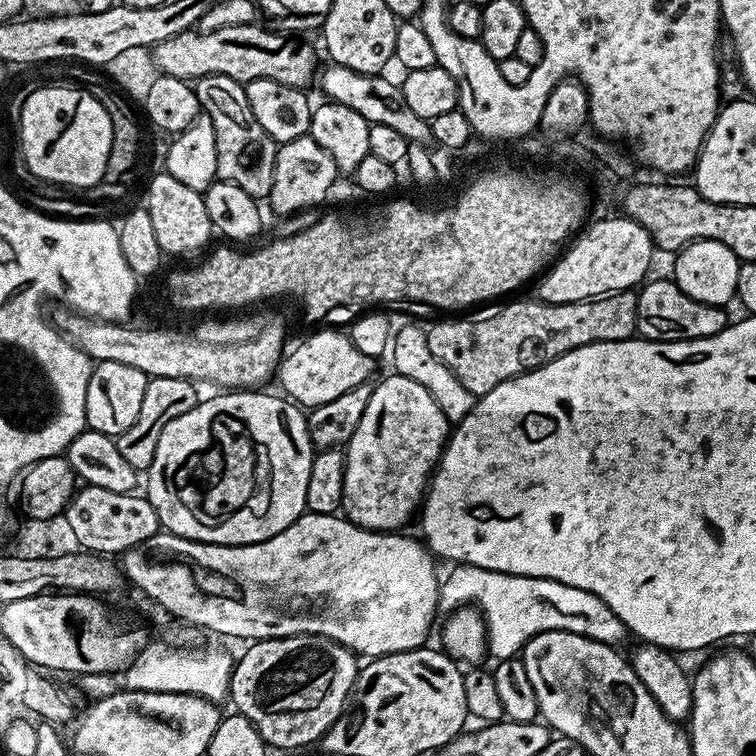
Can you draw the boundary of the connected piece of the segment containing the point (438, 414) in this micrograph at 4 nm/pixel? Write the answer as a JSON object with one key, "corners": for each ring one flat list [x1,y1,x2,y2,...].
{"corners":[[390,374,379,385,373,387,366,402,366,411,358,430,348,439,344,452,344,481,342,482,343,515,359,528,369,528,371,532,396,532,408,519,417,515,421,507,428,482,436,470,444,445,448,443,450,423,438,402,426,388,402,375]]}

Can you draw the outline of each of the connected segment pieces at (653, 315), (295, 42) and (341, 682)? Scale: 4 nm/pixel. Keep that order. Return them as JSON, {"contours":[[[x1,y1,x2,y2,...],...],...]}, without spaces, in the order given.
{"contours":[[[671,278,651,280,649,279,636,292,638,302,636,330,643,339,665,340,666,342,697,340,698,338,710,338,728,327,730,317,724,313,727,311,721,305,694,302,694,298,690,298,690,294,682,294,676,281]],[[252,23,246,25,232,25,232,26,224,26,220,30,214,30,212,33,201,33,200,31,193,30,190,32,183,32,182,34,178,34,174,38,168,38,166,42,162,42,161,44,156,45,154,49,154,57,155,57,155,65,157,69,165,76,173,76,174,78,182,78,183,80,187,80,189,82,195,82,200,79,202,76,229,76,231,80,238,80,241,82,247,82,250,80,257,80,258,78,262,78,265,76,266,78,270,78,274,82,282,82,286,86,294,86,295,88,304,90,309,86,308,83,313,83,314,77,318,72,318,63,316,64,316,52,311,48,308,44,303,44,303,39,300,38,289,38,287,35,279,36,276,32,267,32,264,28,259,28,259,23]],[[283,636,282,638,274,638,273,640,258,640,247,645,248,648,241,654,240,658,235,661,232,670,232,679,230,687,230,700,236,703,235,711,249,720,258,730,258,734,262,734,265,745,276,748,304,748,307,744,323,741,324,735,334,726,334,722,345,715,346,709,350,704,350,697,353,695,356,686,356,677,358,675,357,653,351,652,346,646,342,646,338,642,328,640,324,636]]]}

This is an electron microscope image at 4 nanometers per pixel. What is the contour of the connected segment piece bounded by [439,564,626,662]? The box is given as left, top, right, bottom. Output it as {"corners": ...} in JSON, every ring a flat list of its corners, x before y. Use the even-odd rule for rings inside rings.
{"corners":[[458,564,451,569,453,572,440,581,440,605,445,613,453,612,456,608,475,606,484,616,484,624,488,628,487,655,493,656,493,661,511,660,523,653,526,642,531,636,537,636,550,630,562,630,588,636,603,644,620,646,626,637,626,629,622,621,594,594,586,590,578,590,574,586,566,586,562,582,554,582,546,578,530,578,529,576,515,576,505,572,495,572,479,568,473,564]]}

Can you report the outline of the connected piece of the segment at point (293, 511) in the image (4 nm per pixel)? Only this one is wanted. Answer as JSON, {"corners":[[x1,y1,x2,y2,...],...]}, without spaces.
{"corners":[[268,390,221,391,219,393,221,396,212,396,209,400,201,399,193,408,186,410,186,414,178,414,178,418,174,418,174,422,169,422,166,430,162,430,162,438,158,438,158,450,154,450,154,462,146,469,146,476,148,476,146,495,158,514,163,531,173,532,176,536,203,544,229,544,230,546,257,544,274,538,274,534,282,534,286,526,290,526,297,518,304,515,306,486,310,483,310,466,314,455,308,429,308,417,305,409,299,404,283,395,271,396,270,393,264,391]]}

